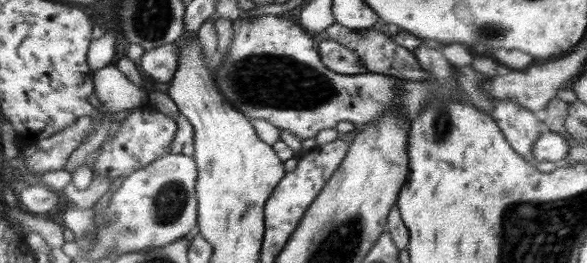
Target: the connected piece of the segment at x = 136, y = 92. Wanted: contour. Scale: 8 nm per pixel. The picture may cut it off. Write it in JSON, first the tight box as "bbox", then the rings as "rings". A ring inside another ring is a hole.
{"bbox":[93,65,149,116],"rings":[[[112,65],[93,71],[94,94],[100,101],[97,108],[102,114],[114,116],[123,110],[132,110],[148,101],[149,89],[132,84],[124,73]]]}

